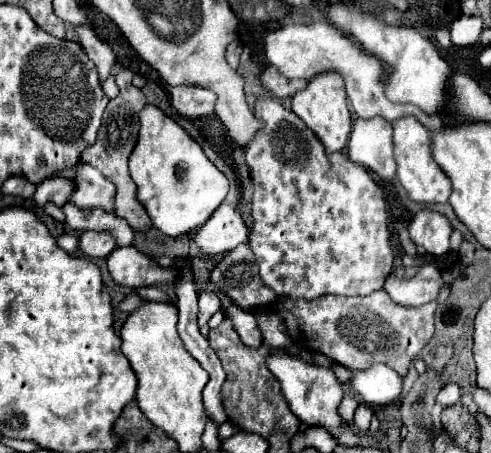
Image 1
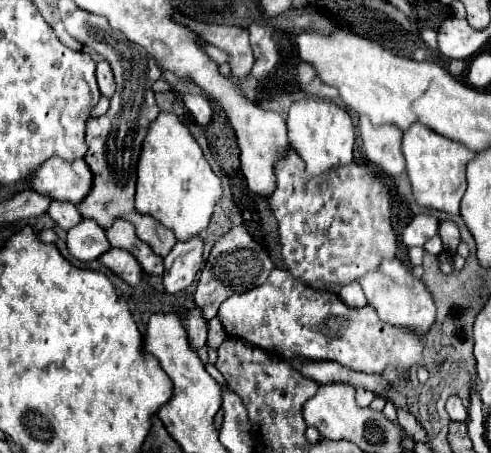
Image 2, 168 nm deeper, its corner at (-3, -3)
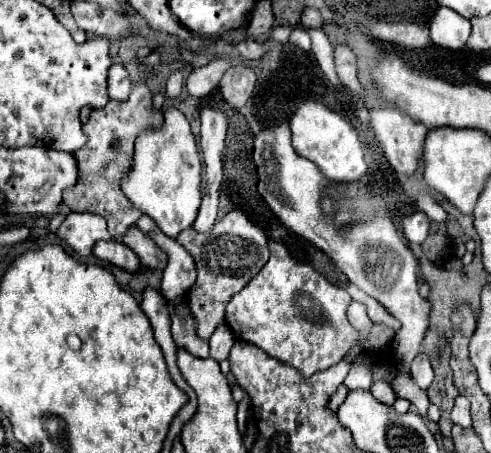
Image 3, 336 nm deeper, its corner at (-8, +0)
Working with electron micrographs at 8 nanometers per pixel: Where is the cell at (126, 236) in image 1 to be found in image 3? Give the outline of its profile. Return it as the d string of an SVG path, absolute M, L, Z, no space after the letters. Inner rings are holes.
M128 226L128 230L124 232L122 242L138 254L142 266L154 268L154 270L162 270L166 266L164 252L146 234L142 234L136 226Z

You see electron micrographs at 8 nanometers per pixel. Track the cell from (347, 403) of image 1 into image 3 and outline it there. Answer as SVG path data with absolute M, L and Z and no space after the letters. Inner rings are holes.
M350 368L350 374L346 376L344 384L350 390L370 390L372 374L368 372L368 368Z

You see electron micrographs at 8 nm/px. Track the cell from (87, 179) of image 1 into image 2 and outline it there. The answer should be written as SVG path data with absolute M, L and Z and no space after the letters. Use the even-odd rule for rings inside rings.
M49 159L31 175L31 179L25 179L27 187L51 197L53 201L69 201L79 203L87 191L91 189L93 175L83 159L65 161L65 159Z

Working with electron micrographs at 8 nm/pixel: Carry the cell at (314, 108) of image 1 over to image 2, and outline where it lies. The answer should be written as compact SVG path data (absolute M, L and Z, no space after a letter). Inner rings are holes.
M297 101L289 109L287 117L289 143L297 151L299 157L307 163L309 175L321 175L331 167L343 167L353 161L353 145L355 145L355 127L349 113L327 101Z

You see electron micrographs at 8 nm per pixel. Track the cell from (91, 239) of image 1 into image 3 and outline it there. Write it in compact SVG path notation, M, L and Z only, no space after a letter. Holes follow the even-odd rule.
M70 212L56 232L80 256L90 256L98 240L110 240L106 222L94 214Z

